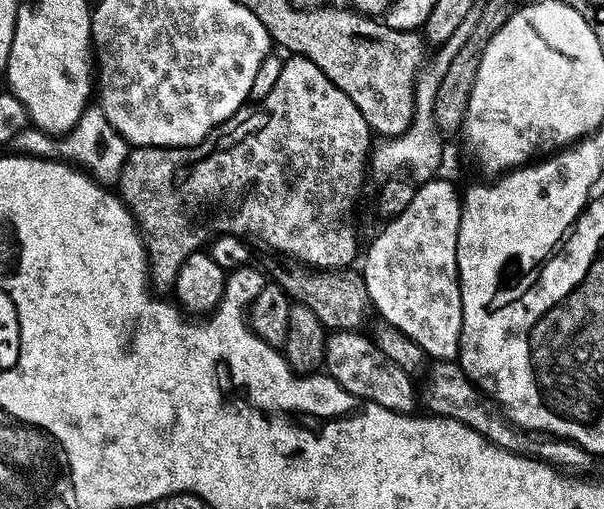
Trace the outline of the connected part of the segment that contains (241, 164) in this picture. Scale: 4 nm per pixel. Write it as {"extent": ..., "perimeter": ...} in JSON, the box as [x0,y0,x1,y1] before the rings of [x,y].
{"extent":[117,57,373,292],"perimeter":[[[291,57],[284,62],[281,81],[277,81],[277,86],[273,89],[273,93],[269,93],[269,97],[258,100],[254,105],[248,106],[238,115],[233,116],[231,120],[225,121],[196,147],[134,148],[127,156],[127,164],[117,184],[117,194],[123,200],[123,204],[131,210],[139,225],[143,242],[147,248],[152,288],[156,292],[170,292],[174,288],[185,261],[189,261],[193,253],[204,250],[209,241],[224,235],[233,235],[236,239],[244,241],[260,239],[269,250],[276,251],[279,255],[287,255],[283,257],[298,261],[304,267],[314,268],[317,272],[354,268],[361,255],[359,231],[355,228],[355,210],[359,207],[359,198],[363,195],[363,182],[367,179],[367,158],[371,155],[371,138],[373,138],[373,132],[365,121],[365,117],[361,117],[361,109],[357,109],[357,105],[353,105],[353,101],[345,93],[341,93],[341,89],[337,89],[337,85],[333,85],[333,81],[329,81],[329,77],[325,77],[325,73],[321,73],[321,69],[313,65],[313,61]]]}

